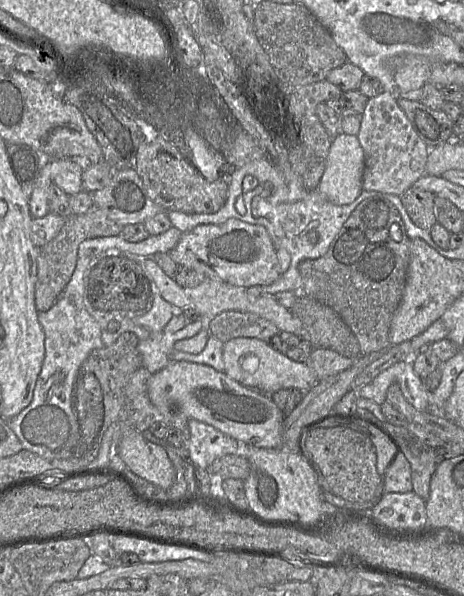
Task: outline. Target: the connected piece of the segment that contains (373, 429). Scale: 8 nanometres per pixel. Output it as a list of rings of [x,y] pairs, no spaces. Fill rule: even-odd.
[[[328,418],[320,421],[317,427],[343,426],[366,435],[374,445],[377,454],[377,472],[384,478],[386,472],[394,462],[399,450],[396,442],[380,428],[361,419]]]

